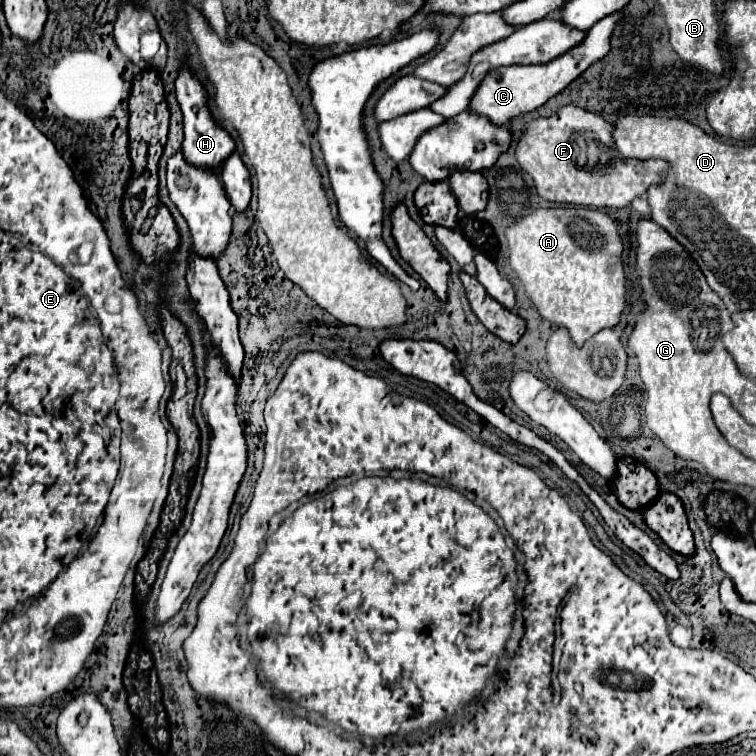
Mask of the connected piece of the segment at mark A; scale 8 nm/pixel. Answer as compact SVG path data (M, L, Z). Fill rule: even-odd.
M536 209L506 229L510 265L526 287L538 313L556 327L566 327L578 347L602 329L620 323L626 307L622 239L616 223L600 209Z

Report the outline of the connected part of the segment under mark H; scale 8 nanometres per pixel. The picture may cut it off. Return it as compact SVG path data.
M184 63L180 67L180 71L178 71L178 77L176 77L176 99L178 99L178 105L180 105L182 115L184 115L184 143L182 143L182 151L184 151L186 161L190 161L192 165L204 167L204 169L218 171L222 161L226 157L230 157L230 153L234 151L234 139L210 115L208 93L204 89L204 85L198 81L198 77L192 73L188 63Z

